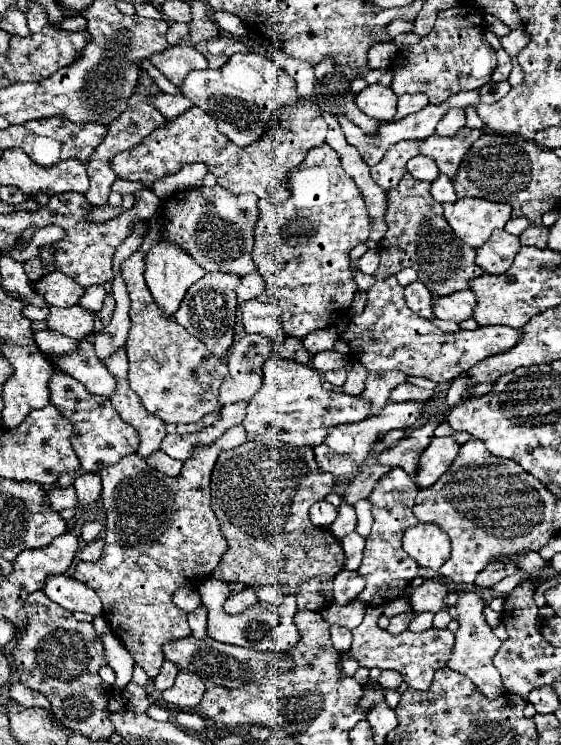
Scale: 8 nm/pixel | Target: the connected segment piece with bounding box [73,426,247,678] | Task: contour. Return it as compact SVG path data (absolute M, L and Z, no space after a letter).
M243 426L231 428L215 444L197 448L195 456L183 464L183 474L175 478L155 472L137 454L129 454L99 472L107 512L107 544L97 562L79 562L73 578L97 592L113 634L123 640L149 678L159 674L163 644L191 636L187 614L171 604L171 592L175 588L199 588L227 550L221 524L211 510L209 480L219 452L231 450L245 440Z

